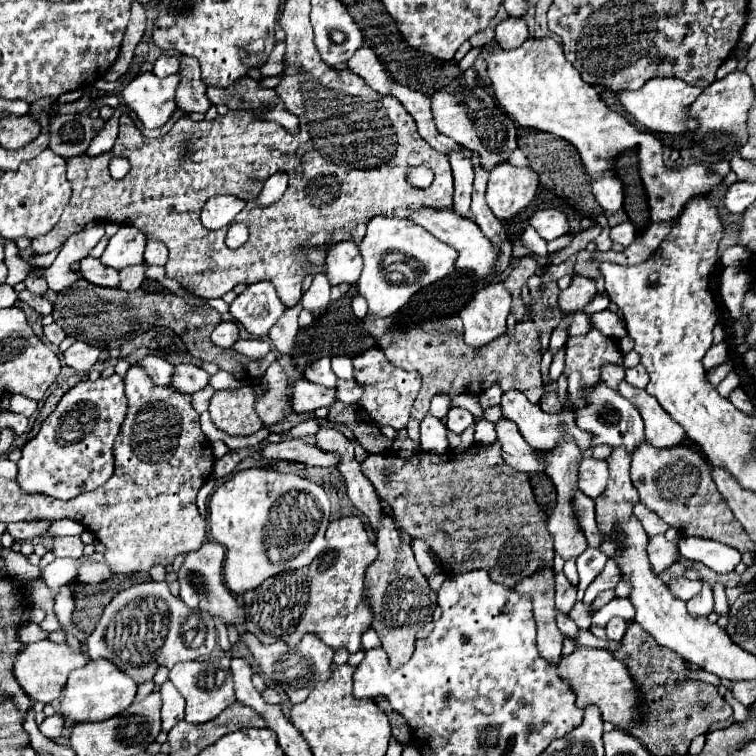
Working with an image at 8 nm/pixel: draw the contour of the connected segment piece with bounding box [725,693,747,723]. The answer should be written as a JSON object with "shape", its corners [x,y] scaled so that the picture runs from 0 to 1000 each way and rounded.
{"shape":[[[964,917],[959,919],[959,925],[962,925],[962,930],[970,935],[970,954],[972,954],[972,956],[983,956],[985,948],[988,948],[988,935],[980,933],[975,925],[970,925]]]}

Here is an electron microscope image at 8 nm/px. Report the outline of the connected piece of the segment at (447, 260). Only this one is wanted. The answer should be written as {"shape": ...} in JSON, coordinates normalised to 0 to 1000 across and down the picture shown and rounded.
{"shape":[[[493,287],[485,298],[485,311],[475,324],[483,353],[472,372],[472,385],[485,396],[488,414],[512,419],[525,414],[541,401],[541,396],[560,380],[586,369],[602,356],[604,332],[581,316],[575,316],[565,303],[541,290],[512,290]]]}

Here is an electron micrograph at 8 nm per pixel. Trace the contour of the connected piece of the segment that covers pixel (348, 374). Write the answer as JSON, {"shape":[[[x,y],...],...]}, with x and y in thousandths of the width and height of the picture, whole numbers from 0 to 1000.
{"shape":[[[448,470],[438,475],[438,488],[448,501],[467,501],[467,480],[462,472]]]}

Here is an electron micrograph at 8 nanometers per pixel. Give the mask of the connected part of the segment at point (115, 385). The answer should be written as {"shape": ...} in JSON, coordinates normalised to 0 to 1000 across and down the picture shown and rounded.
{"shape":[[[157,496],[102,507],[81,525],[75,541],[57,557],[54,570],[30,589],[28,607],[22,612],[25,626],[20,631],[28,649],[36,655],[54,652],[75,657],[81,663],[91,663],[112,649],[123,649],[139,642],[149,628],[149,583],[160,567],[165,546],[168,546],[168,525],[163,517],[163,501]]]}

